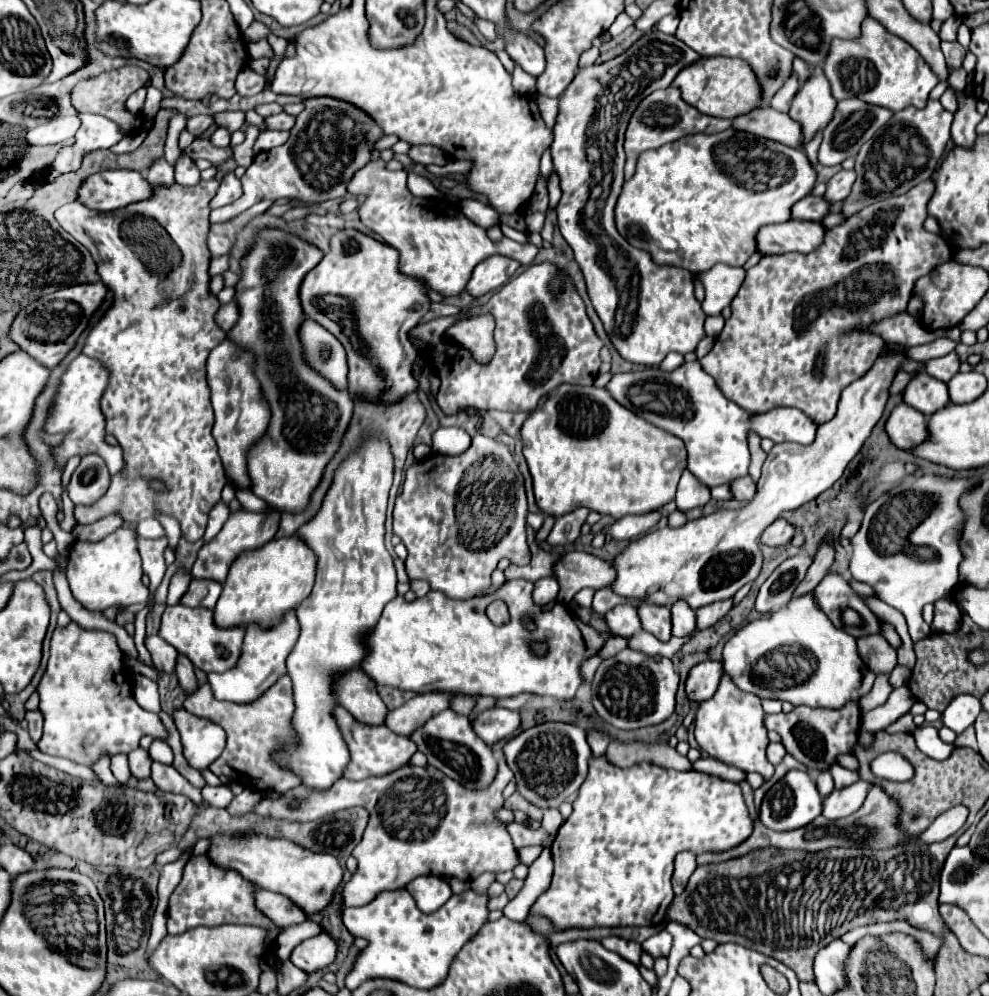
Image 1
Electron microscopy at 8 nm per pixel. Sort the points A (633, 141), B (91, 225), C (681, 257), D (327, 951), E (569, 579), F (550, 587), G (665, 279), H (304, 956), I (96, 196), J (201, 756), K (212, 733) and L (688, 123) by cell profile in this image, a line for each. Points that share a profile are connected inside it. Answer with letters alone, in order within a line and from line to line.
A L
B
C
D H
E
F
G
I
J K

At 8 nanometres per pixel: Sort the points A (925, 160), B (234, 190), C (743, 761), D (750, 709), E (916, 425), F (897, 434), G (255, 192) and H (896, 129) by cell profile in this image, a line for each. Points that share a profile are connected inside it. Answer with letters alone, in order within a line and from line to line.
A H
B
C D
E F
G

